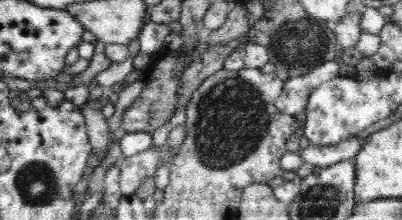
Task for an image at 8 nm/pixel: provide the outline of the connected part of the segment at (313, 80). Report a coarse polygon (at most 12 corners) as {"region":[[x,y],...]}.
{"region":[[329,60],[304,76],[287,80],[274,105],[285,114],[303,112],[309,94],[338,76]]}

